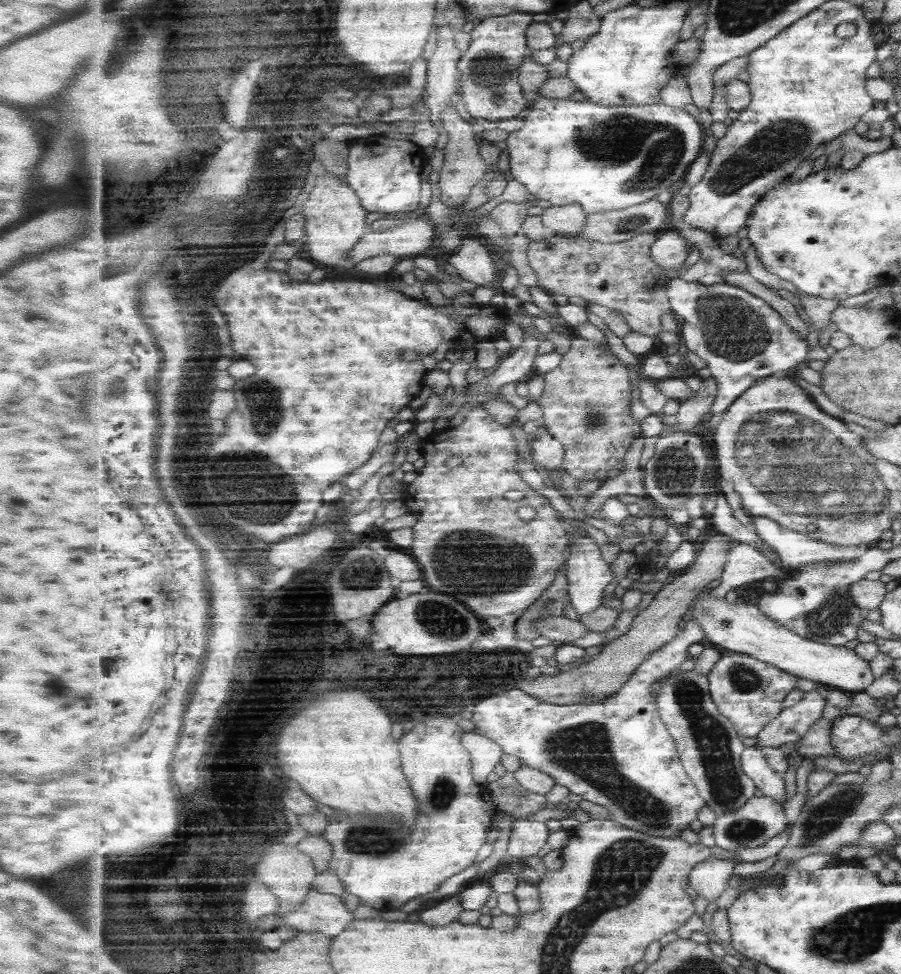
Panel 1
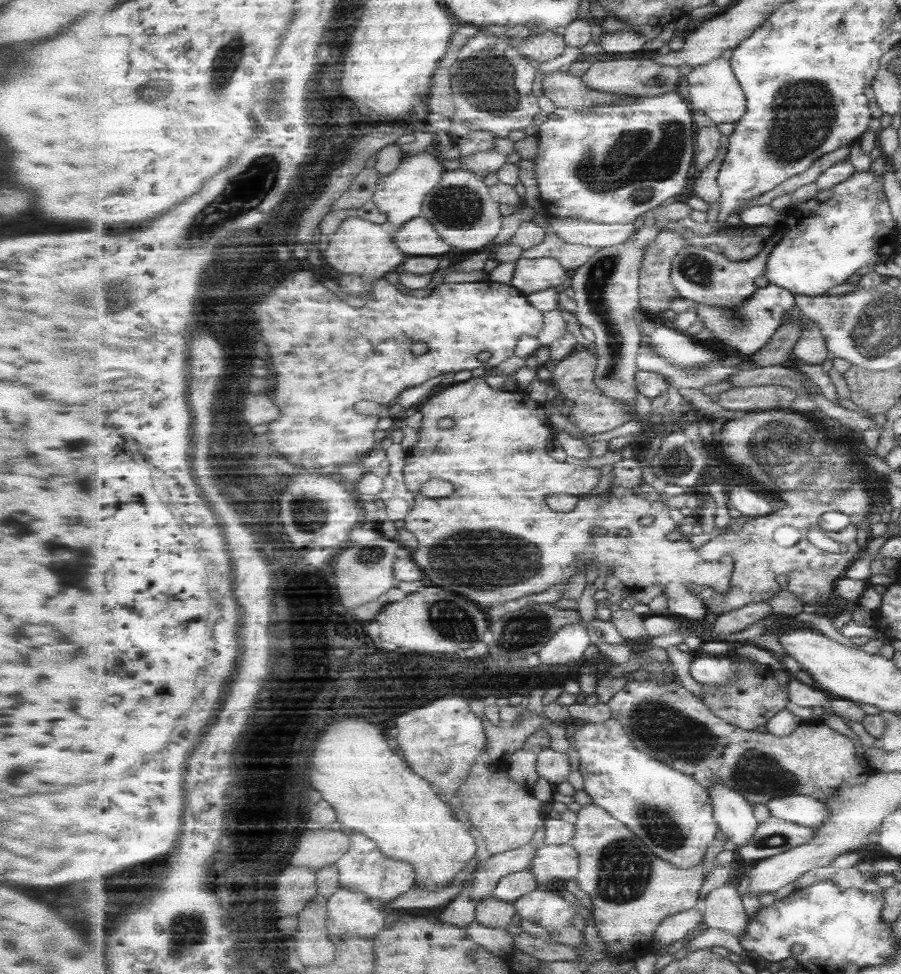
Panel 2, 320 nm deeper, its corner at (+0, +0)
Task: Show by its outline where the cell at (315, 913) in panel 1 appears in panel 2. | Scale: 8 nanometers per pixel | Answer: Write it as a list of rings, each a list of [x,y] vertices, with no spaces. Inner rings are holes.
[[[343,887],[328,898],[328,913],[328,931],[334,939],[347,934],[373,939],[385,928],[385,914],[389,914],[375,908],[366,894]]]

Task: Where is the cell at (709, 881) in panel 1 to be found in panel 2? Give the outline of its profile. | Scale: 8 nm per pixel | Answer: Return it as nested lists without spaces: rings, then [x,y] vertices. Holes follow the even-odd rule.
[[[727,884],[712,890],[696,909],[703,915],[703,922],[709,928],[726,930],[740,938],[746,935],[750,920],[737,887]]]

